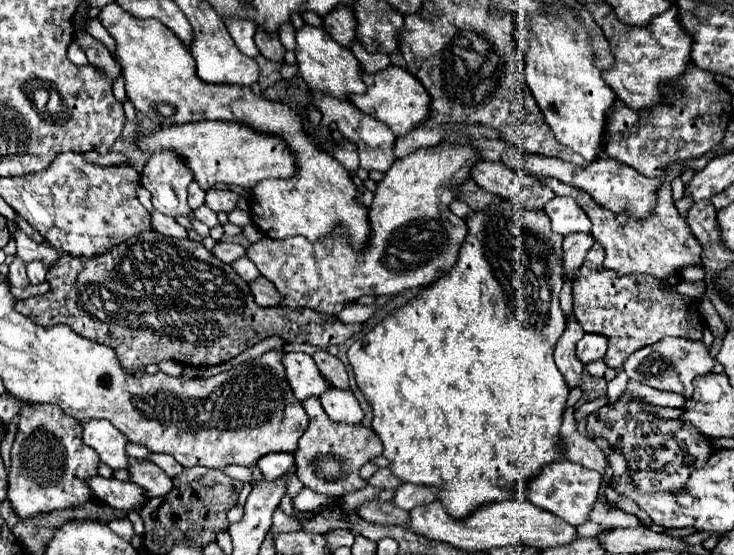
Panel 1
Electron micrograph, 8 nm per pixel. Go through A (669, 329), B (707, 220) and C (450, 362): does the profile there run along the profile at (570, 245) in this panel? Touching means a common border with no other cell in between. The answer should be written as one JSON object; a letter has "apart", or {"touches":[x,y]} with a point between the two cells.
{"A":{"touches":[583,261]},"B":"apart","C":{"touches":[562,257]}}

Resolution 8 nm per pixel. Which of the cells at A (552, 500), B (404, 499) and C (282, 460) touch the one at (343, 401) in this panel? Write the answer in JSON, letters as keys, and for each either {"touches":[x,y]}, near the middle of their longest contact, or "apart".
{"A":"apart","B":"apart","C":"apart"}

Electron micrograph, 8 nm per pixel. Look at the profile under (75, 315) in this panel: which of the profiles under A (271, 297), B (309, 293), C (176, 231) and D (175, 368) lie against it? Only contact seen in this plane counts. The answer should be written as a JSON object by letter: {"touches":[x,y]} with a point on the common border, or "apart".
{"A":{"touches":[255,300]},"B":{"touches":[309,309]},"C":{"touches":[167,235]},"D":{"touches":[171,359]}}

